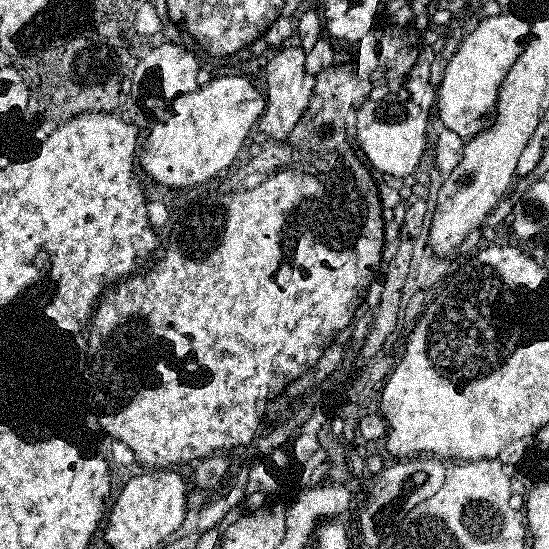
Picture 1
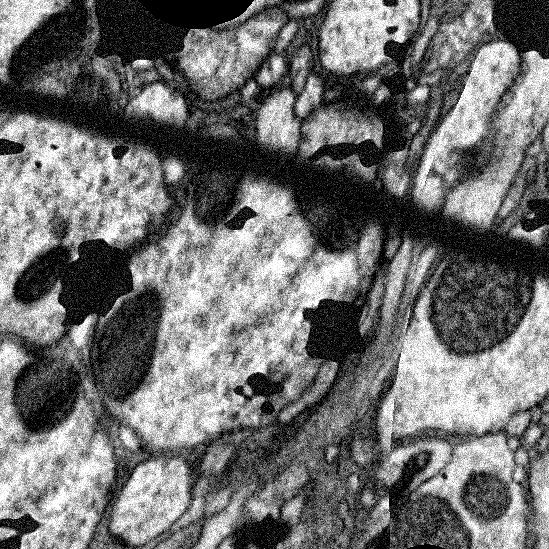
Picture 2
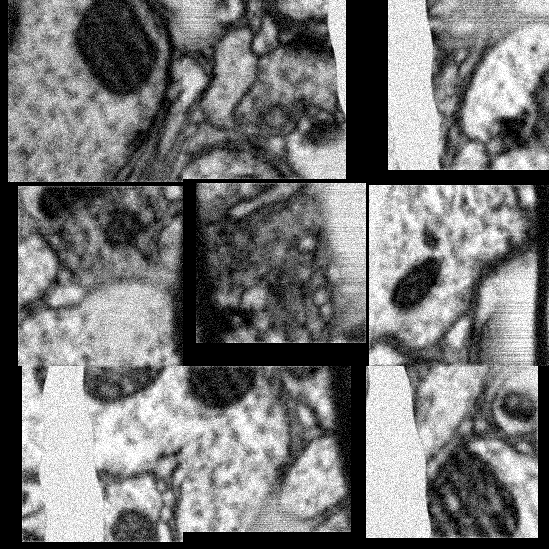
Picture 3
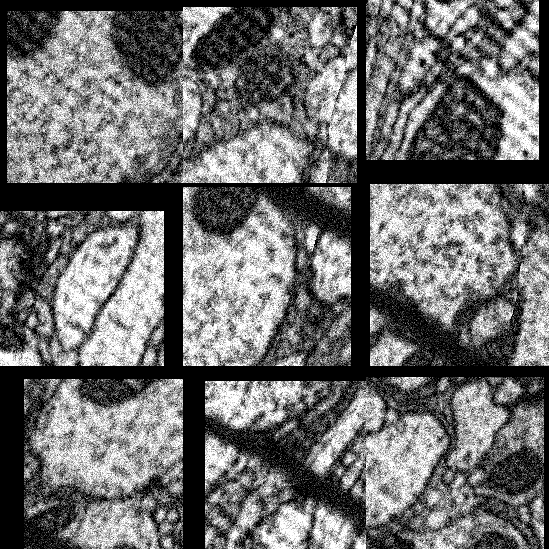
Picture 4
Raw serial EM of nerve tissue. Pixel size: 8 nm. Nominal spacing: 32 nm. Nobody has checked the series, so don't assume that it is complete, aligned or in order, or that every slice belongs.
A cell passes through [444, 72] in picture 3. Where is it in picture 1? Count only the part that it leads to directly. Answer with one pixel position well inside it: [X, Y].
[418, 81]

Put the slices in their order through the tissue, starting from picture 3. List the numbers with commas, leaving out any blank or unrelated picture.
3, 2, 1, 4

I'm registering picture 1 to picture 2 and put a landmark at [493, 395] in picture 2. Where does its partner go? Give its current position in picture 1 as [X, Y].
[487, 423]

